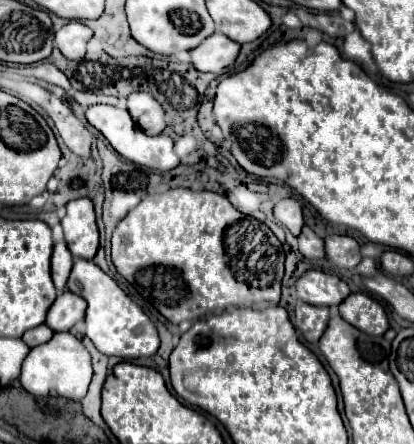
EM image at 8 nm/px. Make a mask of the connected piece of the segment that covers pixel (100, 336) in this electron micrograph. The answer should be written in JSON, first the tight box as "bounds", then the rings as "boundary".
{"bounds":[67,259,159,359],"boundary":[[[75,259],[67,281],[67,289],[75,295],[81,295],[87,301],[85,335],[103,355],[117,355],[121,359],[139,359],[151,357],[159,349],[159,335],[151,319],[93,261]]]}

